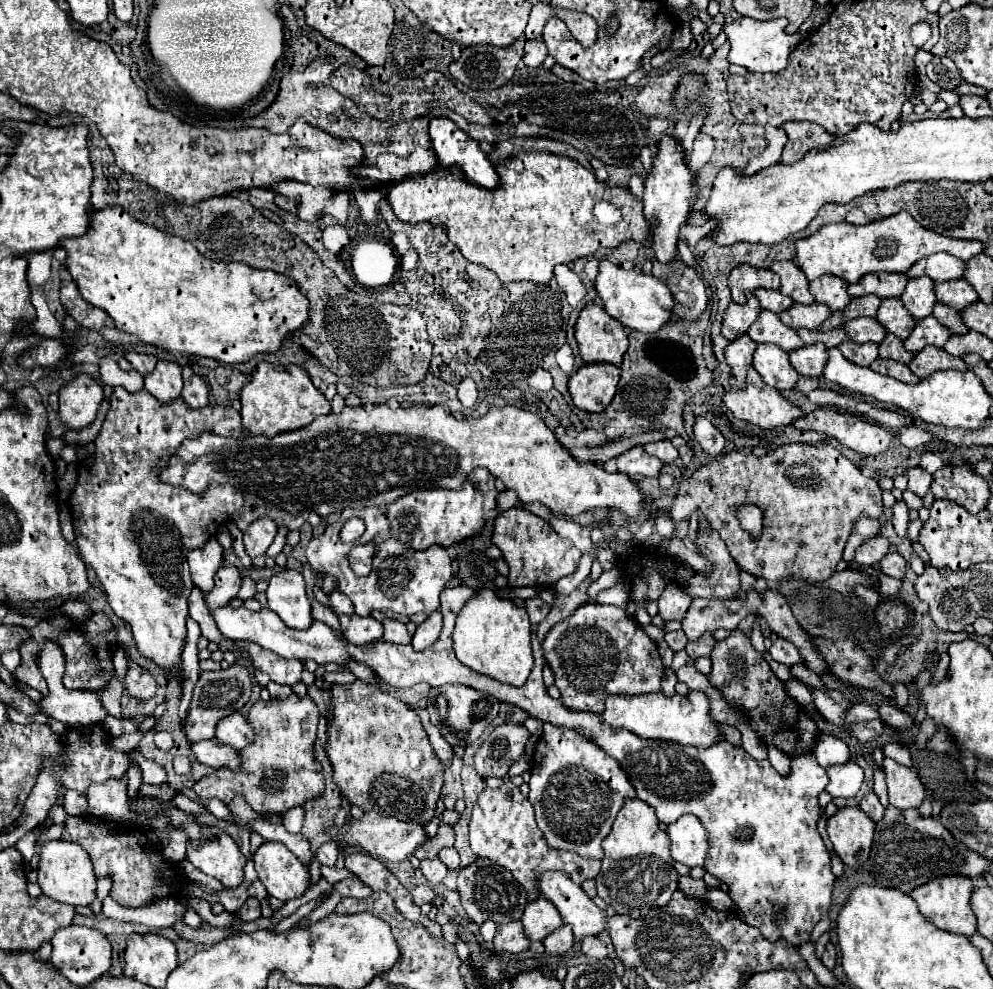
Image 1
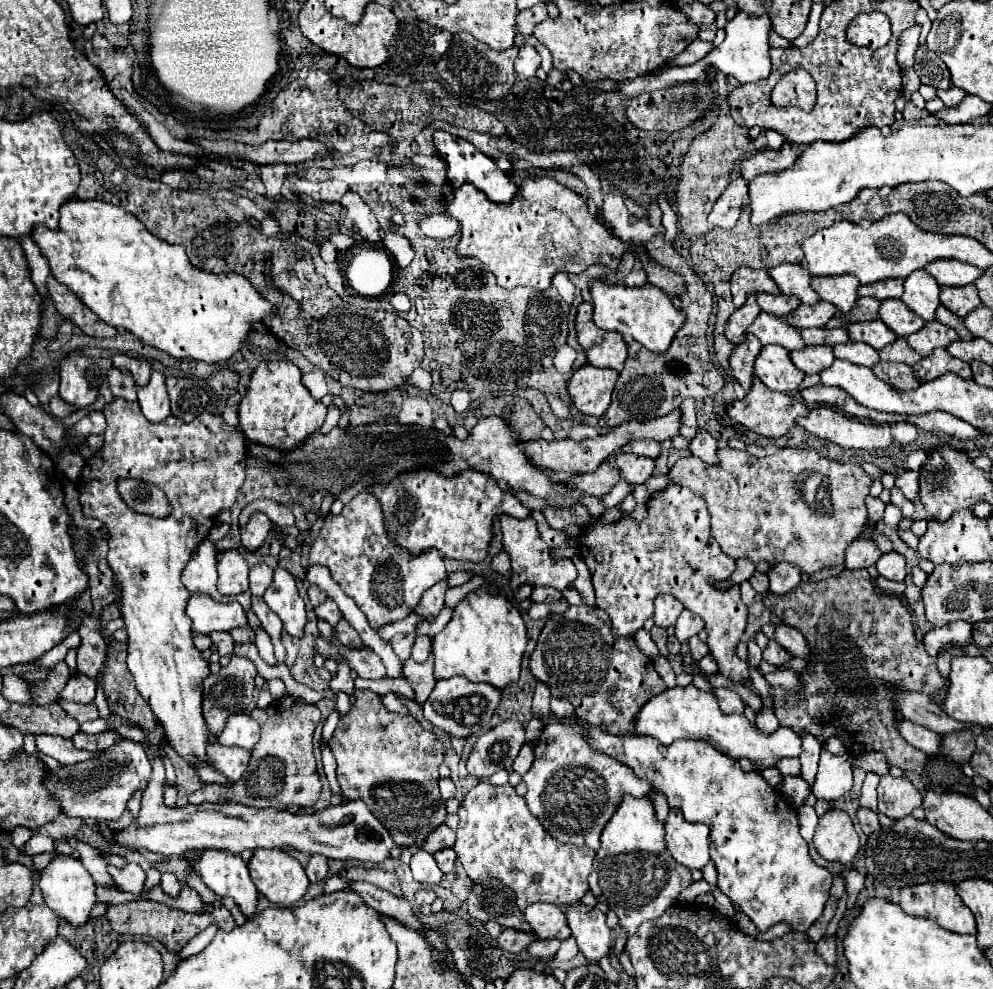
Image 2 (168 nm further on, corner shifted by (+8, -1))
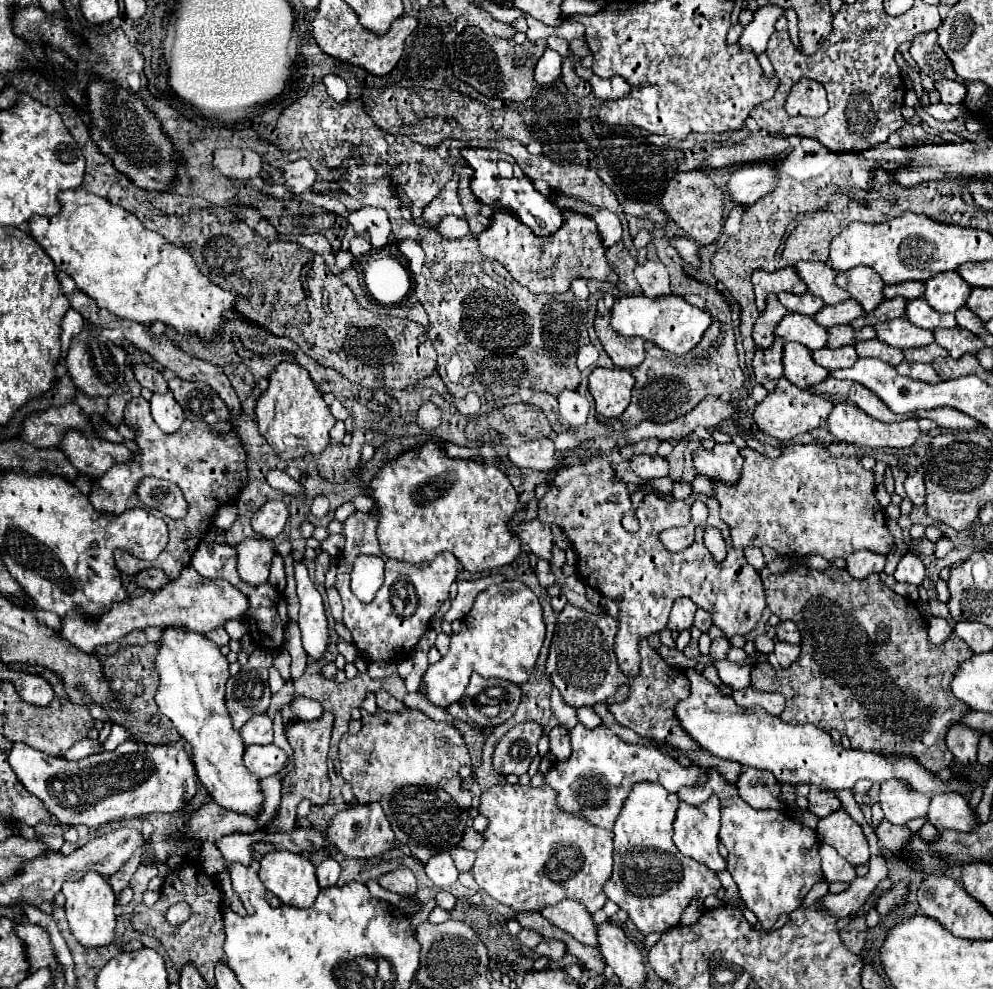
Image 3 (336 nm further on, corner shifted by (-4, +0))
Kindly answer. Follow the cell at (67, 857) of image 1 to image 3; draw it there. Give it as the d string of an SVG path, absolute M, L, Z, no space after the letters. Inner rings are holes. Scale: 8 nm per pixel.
M88 871L82 879L64 883L62 893L66 897L66 919L70 923L72 935L84 947L110 945L114 939L114 927L116 927L116 895L108 885L108 881L96 871Z

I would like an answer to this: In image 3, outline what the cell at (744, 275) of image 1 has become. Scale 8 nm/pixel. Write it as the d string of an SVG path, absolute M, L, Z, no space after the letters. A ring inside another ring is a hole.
M786 267L786 269L778 269L778 271L764 271L764 269L756 269L752 273L752 285L754 285L754 293L756 293L756 307L758 311L764 309L766 297L770 293L780 293L780 291L788 291L788 293L804 293L806 287L802 287L798 275L794 275L794 267Z

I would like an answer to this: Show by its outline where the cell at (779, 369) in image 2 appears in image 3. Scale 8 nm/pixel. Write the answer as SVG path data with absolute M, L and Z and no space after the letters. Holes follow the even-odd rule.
M784 343L784 377L800 389L808 389L828 377L828 371L812 361L810 351L798 343Z

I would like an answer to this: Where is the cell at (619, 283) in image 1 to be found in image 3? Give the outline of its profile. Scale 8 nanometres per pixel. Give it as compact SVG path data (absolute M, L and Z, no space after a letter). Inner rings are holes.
M626 295L618 297L612 307L612 327L624 335L624 337L642 337L646 341L656 343L660 349L674 353L674 355L686 355L694 349L694 345L702 339L704 331L710 327L712 317L690 305L680 295L662 295L662 297L646 297L646 295Z

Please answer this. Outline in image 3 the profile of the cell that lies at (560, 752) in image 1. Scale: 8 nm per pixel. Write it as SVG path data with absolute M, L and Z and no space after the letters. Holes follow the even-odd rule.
M578 723L570 731L570 743L572 755L564 761L554 761L544 777L544 785L556 791L556 805L562 813L578 815L606 831L612 831L612 825L636 783L650 781L662 785L670 793L678 793L680 787L702 783L702 779L706 777L706 771L702 767L682 767L676 759L656 749L624 743L604 725L588 729Z

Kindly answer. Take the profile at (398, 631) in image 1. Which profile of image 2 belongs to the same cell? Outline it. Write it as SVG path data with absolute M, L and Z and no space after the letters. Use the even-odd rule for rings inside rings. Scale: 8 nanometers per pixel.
M398 634L398 636L394 636L394 638L390 640L396 656L398 656L402 662L410 658L410 650L412 650L412 646L414 646L414 640L416 640L416 634Z

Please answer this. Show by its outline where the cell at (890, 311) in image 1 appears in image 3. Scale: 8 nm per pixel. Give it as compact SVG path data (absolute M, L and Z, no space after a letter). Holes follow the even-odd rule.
M924 299L906 301L906 319L922 329L938 329L938 327L954 327L954 315L942 315L932 311L932 307Z

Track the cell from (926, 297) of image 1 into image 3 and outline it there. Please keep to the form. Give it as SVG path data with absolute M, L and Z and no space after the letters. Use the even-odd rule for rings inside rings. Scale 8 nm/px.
M946 271L926 281L924 299L938 313L954 313L966 303L966 295L970 295L970 289L972 287L966 285L966 281L956 271Z

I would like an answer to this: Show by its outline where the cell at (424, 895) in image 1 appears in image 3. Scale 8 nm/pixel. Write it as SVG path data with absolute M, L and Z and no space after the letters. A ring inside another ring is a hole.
M440 891L436 895L436 903L438 903L438 907L442 907L446 911L452 911L454 905L456 905L456 897L452 893L448 893L448 891Z

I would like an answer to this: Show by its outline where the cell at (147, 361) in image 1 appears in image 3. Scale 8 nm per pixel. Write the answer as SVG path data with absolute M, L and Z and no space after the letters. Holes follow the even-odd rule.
M136 363L136 365L132 365L132 371L134 371L136 381L142 387L146 387L148 391L152 391L152 393L166 393L168 391L168 383L158 369L144 365L144 363Z

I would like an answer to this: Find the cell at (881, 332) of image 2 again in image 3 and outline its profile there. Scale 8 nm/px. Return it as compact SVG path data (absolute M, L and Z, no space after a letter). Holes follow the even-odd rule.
M906 317L894 319L894 321L884 321L884 323L876 323L876 337L892 347L904 349L904 347L918 347L918 345L928 345L934 341L932 331L926 329L918 329L914 325L910 325L910 321Z

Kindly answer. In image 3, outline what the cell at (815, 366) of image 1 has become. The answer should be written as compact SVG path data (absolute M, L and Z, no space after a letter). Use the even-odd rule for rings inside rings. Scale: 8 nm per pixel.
M844 345L844 347L838 347L838 349L824 347L824 349L818 349L818 351L812 351L812 359L814 359L814 363L818 363L820 367L824 367L832 373L834 369L844 369L844 367L854 365L858 355L856 355L852 345Z

